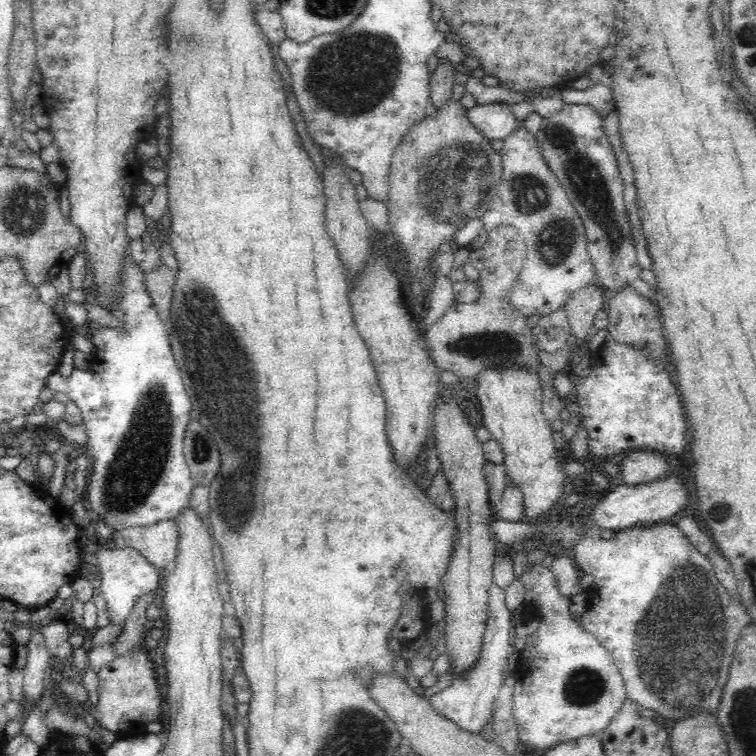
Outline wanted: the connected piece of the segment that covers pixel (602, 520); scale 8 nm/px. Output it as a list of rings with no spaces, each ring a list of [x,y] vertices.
[[[681,473],[670,474],[670,476],[664,476],[664,478],[658,478],[654,482],[648,482],[646,484],[638,485],[616,485],[613,490],[610,489],[604,498],[600,498],[595,506],[591,508],[591,524],[599,526],[600,531],[620,531],[626,528],[632,528],[634,526],[643,526],[646,524],[658,523],[664,518],[674,516],[676,512],[683,510],[684,506],[688,504],[688,491],[686,490],[687,480],[680,478]]]

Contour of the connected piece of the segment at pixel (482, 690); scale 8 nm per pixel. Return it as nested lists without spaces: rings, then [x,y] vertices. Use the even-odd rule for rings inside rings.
[[[492,584],[488,590],[487,625],[483,636],[479,659],[465,673],[453,678],[451,684],[440,692],[427,698],[427,701],[444,718],[451,720],[460,728],[472,734],[479,734],[493,718],[497,694],[505,679],[505,665],[512,651],[508,643],[511,615],[504,602],[505,591]]]

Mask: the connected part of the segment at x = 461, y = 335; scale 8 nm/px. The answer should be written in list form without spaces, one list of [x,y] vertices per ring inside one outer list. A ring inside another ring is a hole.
[[[500,225],[490,230],[487,241],[480,249],[485,256],[485,267],[480,271],[479,290],[480,298],[471,305],[461,305],[455,303],[446,310],[446,314],[442,318],[438,318],[428,330],[424,333],[424,340],[427,344],[430,357],[436,365],[439,372],[453,372],[459,378],[467,378],[474,380],[480,372],[485,369],[494,367],[510,367],[510,363],[518,364],[518,367],[528,367],[530,372],[538,372],[541,361],[538,357],[538,351],[534,347],[532,340],[532,330],[527,324],[527,318],[521,316],[509,304],[511,289],[515,286],[514,282],[518,280],[520,272],[525,263],[527,255],[525,242],[522,235],[513,226]]]

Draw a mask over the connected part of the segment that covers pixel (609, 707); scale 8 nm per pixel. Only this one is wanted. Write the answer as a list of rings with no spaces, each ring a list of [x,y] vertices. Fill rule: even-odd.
[[[542,562],[539,564],[528,565],[525,564],[523,569],[523,574],[519,578],[519,580],[525,586],[525,595],[524,595],[524,603],[528,604],[528,606],[533,606],[540,612],[540,617],[542,622],[540,626],[527,638],[526,646],[522,652],[519,654],[518,667],[514,671],[514,674],[517,678],[514,690],[513,690],[513,708],[512,708],[512,716],[514,717],[515,723],[517,724],[517,735],[519,738],[519,742],[522,744],[522,747],[529,748],[529,750],[538,750],[540,752],[544,752],[552,746],[556,746],[556,744],[560,742],[564,742],[564,740],[576,740],[576,738],[582,738],[582,736],[586,736],[586,734],[596,734],[600,735],[602,730],[606,728],[610,724],[610,720],[614,718],[614,714],[618,712],[624,706],[624,702],[627,698],[626,687],[620,674],[619,668],[614,664],[612,660],[611,654],[602,646],[602,643],[592,635],[592,633],[586,632],[583,629],[583,626],[578,619],[570,613],[569,608],[569,597],[562,595],[560,591],[556,588],[556,580],[553,576],[551,570],[548,570],[543,567]]]

